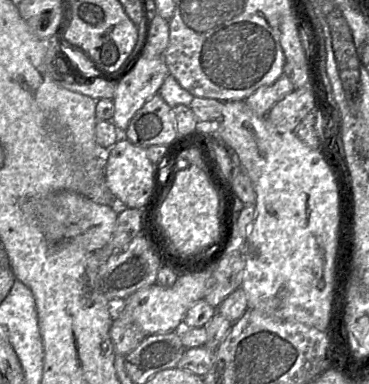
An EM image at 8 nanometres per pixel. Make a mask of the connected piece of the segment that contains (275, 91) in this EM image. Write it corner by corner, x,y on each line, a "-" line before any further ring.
282,75
271,85
262,86
245,99
249,109
260,117
266,117
269,110
284,96
295,90
292,82

